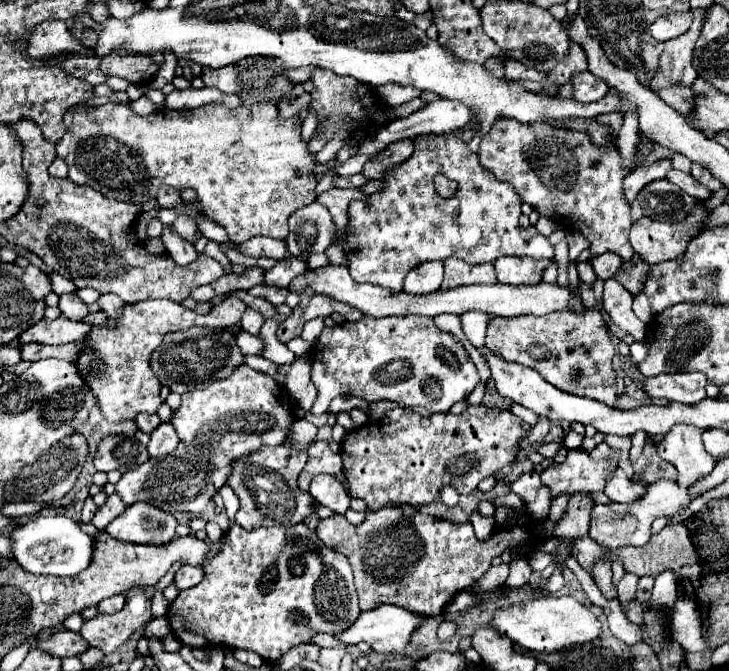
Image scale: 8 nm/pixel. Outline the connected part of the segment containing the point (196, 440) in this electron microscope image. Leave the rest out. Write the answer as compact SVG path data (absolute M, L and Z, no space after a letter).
M241 364L231 376L181 396L181 406L169 420L179 436L177 448L165 458L149 458L139 468L125 472L115 484L117 494L125 504L149 502L165 512L199 514L227 484L233 464L261 446L285 444L293 420L287 390L269 374Z

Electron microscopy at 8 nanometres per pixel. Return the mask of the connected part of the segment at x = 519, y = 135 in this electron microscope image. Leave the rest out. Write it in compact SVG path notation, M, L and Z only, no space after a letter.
M501 118L501 122L495 122L491 130L481 138L479 164L497 180L509 182L521 200L527 202L539 216L553 218L561 228L583 234L589 240L591 258L597 258L603 252L615 252L625 262L625 258L633 256L633 248L629 246L629 226L633 224L631 208L621 190L623 178L631 170L623 166L619 148L613 142L607 146L597 146L587 132L557 128L549 122L539 126L521 126L519 122L513 122L513 118Z

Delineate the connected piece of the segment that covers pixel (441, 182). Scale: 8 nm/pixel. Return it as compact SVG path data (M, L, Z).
M437 174L435 176L435 188L437 188L437 194L443 196L443 198L453 198L453 194L457 192L457 182L455 180L449 180L445 178L443 174Z

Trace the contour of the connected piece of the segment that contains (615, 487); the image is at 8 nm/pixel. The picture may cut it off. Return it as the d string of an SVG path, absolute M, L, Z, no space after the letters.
M615 468L609 478L605 480L605 490L603 490L613 502L633 502L645 494L645 486L635 484L625 476L621 468Z

